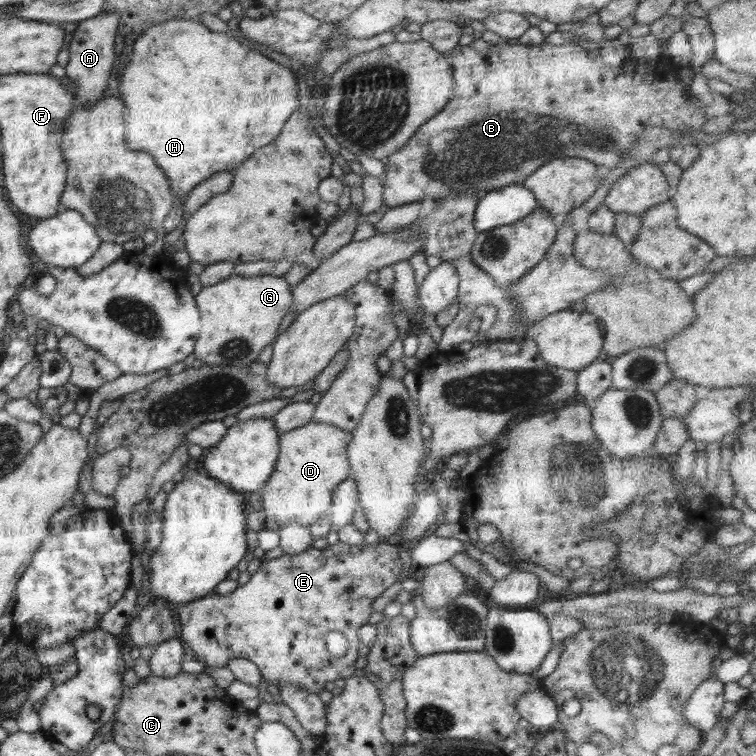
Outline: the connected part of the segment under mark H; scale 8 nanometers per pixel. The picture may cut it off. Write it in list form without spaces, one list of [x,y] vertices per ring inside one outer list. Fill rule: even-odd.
[[[201,20],[150,25],[137,38],[117,88],[119,98],[125,106],[130,106],[125,108],[128,110],[126,142],[130,150],[142,150],[154,156],[177,196],[187,196],[197,184],[217,172],[233,172],[254,150],[270,144],[300,105],[297,80],[291,69],[250,49],[228,33],[208,29]]]

